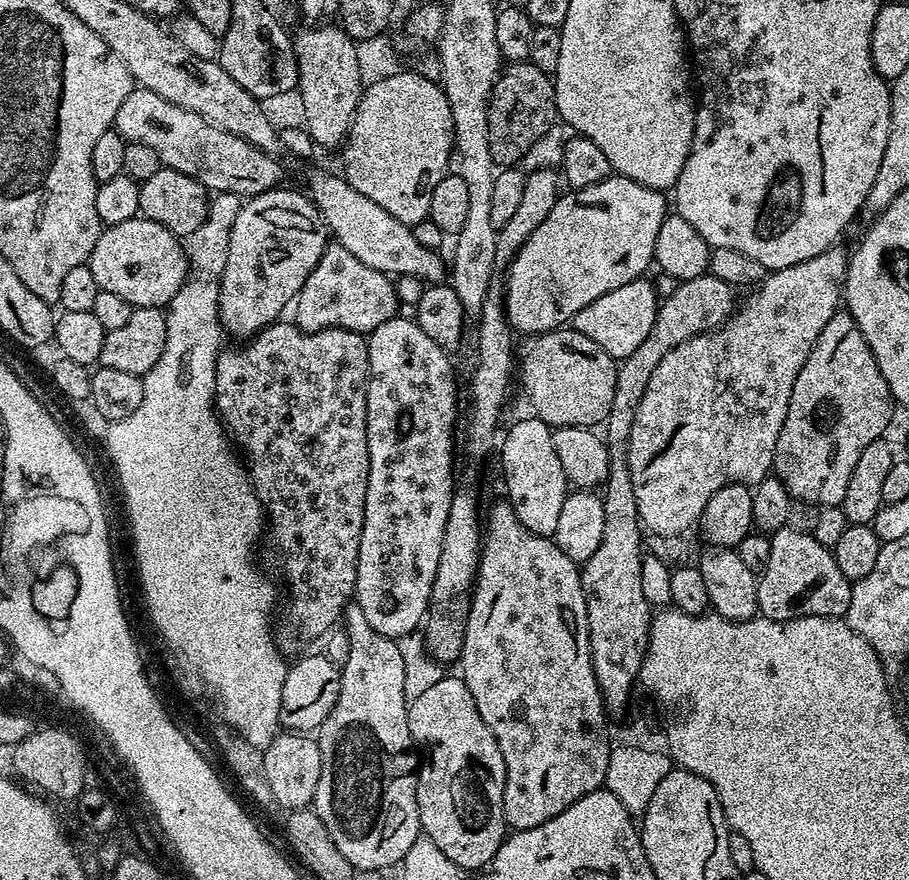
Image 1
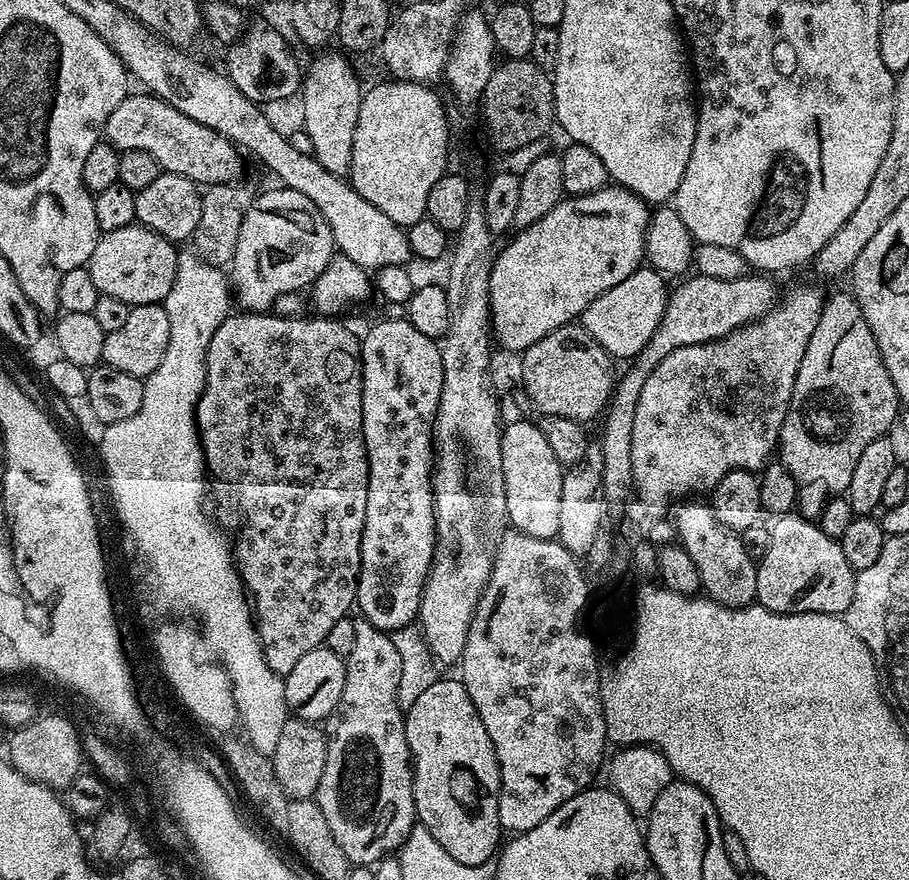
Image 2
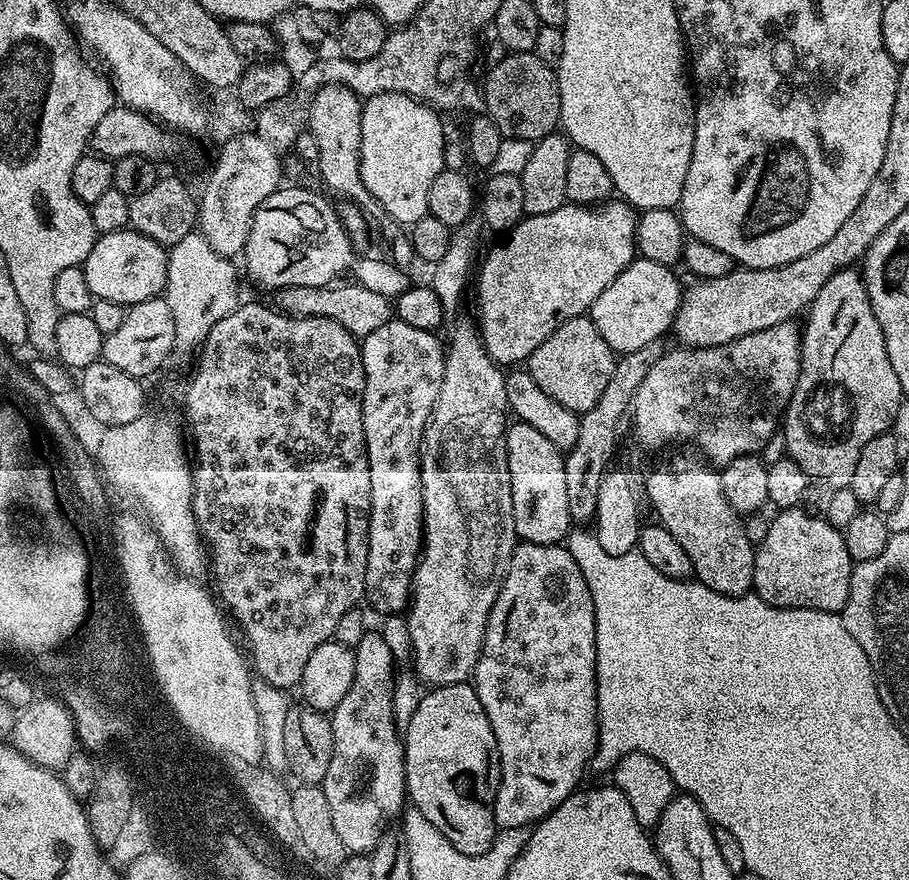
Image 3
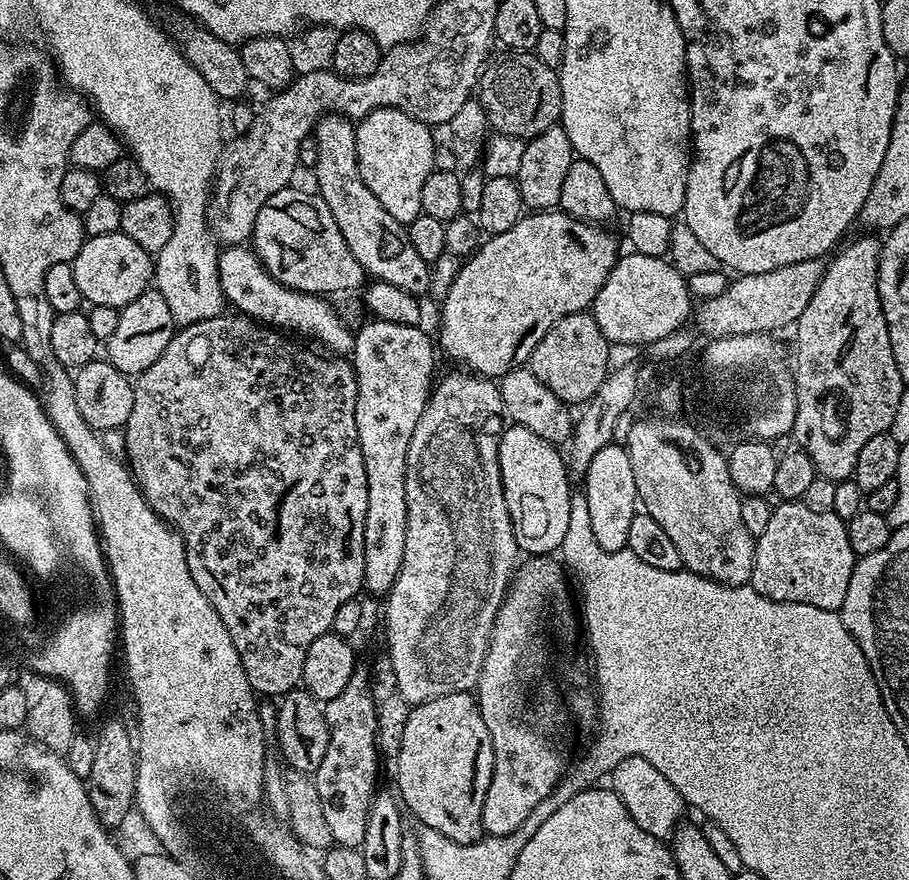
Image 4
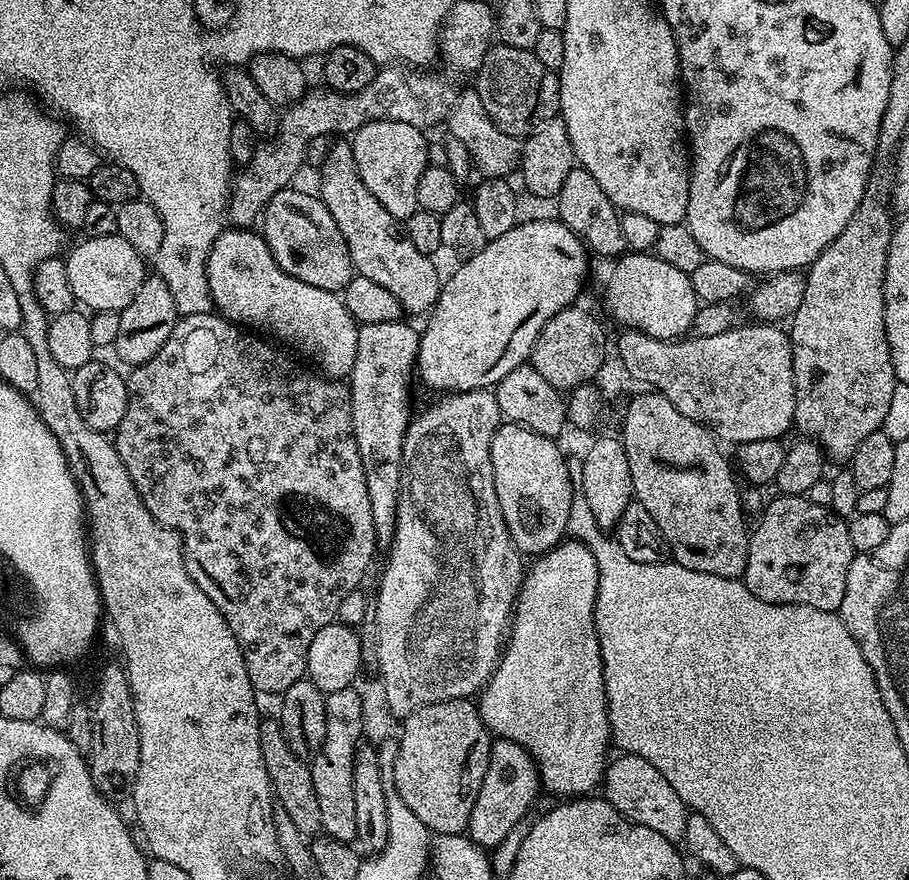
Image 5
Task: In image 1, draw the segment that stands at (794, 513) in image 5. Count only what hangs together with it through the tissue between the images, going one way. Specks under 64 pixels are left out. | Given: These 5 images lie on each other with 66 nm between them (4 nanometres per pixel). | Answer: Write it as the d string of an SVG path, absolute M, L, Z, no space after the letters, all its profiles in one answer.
M785 526L771 533L768 545L770 562L764 564L764 571L759 573L756 582L759 615L768 620L783 621L807 616L847 617L852 584L842 570L838 570L832 549L822 546L811 531L799 532L792 527Z

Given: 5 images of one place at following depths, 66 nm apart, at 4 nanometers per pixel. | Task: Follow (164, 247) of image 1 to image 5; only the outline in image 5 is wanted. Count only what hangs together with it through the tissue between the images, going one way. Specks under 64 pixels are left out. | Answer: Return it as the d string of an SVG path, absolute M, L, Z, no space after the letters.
M118 235L84 238L81 241L72 253L67 253L64 260L66 278L70 278L70 290L74 290L76 304L92 312L120 313L126 306L130 306L130 302L134 302L134 294L138 294L142 286L146 275L145 257L140 256L138 250L126 242L126 238Z

